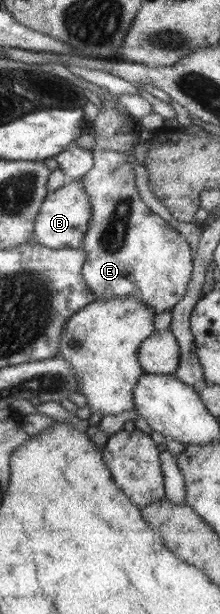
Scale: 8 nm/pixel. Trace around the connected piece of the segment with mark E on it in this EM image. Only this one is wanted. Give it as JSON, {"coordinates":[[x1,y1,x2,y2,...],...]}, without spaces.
{"coordinates":[[110,149,95,150,93,159,93,167,79,179,92,205,91,221,82,246,85,250,82,278,90,290,92,300,104,302,112,298,138,298,142,306,152,308,156,314,171,310,188,290,193,271,192,248,168,221,154,213,142,201,136,189,133,164,125,153]]}

